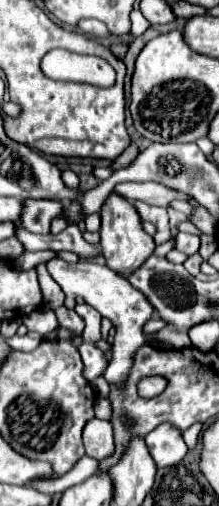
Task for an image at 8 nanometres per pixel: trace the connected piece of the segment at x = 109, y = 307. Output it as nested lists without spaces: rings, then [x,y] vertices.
[[[55,257],[55,259],[47,261],[47,271],[59,283],[59,287],[63,289],[65,295],[83,297],[103,317],[111,319],[111,323],[115,327],[113,357],[111,357],[109,367],[107,367],[103,377],[113,385],[121,385],[127,379],[127,375],[133,367],[133,355],[147,341],[145,333],[143,333],[143,325],[153,317],[153,313],[155,313],[153,305],[123,275],[119,275],[119,273],[115,273],[109,267],[103,267],[103,265],[95,265],[95,263],[89,263],[89,261],[67,263],[67,261],[59,261],[59,257]]]

